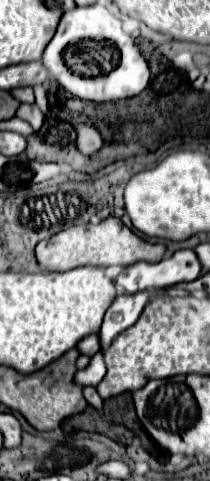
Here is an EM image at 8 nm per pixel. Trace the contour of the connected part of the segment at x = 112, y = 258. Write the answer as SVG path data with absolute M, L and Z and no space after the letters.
M108 218L98 226L92 226L92 224L70 226L48 240L42 240L36 246L38 264L50 272L66 272L76 266L128 266L140 260L156 262L156 260L162 260L164 252L166 252L166 246L162 242L150 244L148 240L134 234L128 226L124 226L120 218Z

